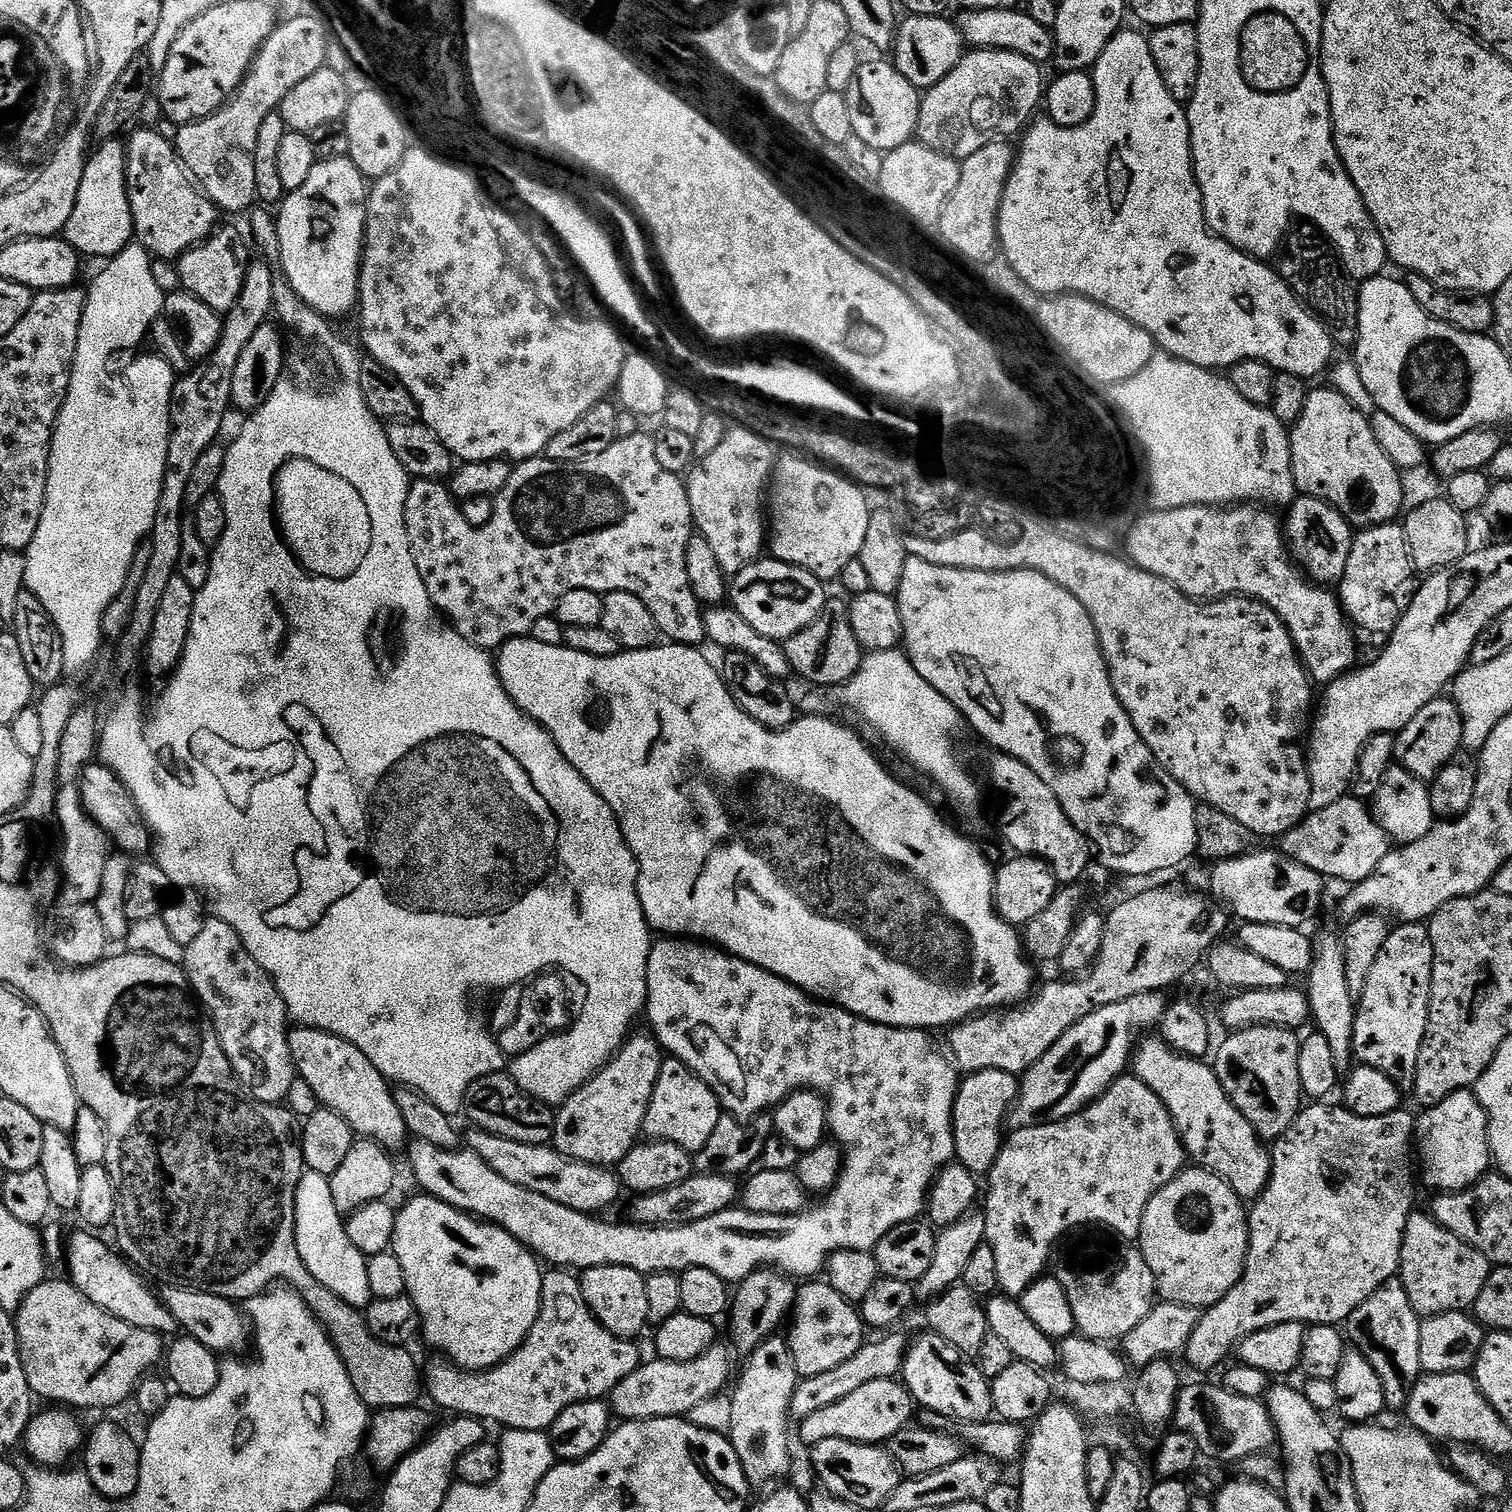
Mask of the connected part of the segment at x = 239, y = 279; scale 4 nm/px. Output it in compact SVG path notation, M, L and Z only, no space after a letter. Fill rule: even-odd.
M220 226L207 240L183 252L178 258L176 268L183 291L194 294L194 298L201 302L206 302L210 310L223 314L232 309L234 302L238 302L238 294L242 294L242 284L246 282L249 263L248 248L244 245L239 230Z

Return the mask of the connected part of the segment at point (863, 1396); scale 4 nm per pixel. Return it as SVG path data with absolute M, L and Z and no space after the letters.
M899 1379L866 1382L866 1386L854 1390L854 1394L842 1398L842 1402L834 1402L834 1406L822 1406L822 1410L810 1414L810 1418L799 1421L798 1428L808 1446L826 1442L826 1438L842 1438L859 1444L880 1446L913 1423L912 1408L912 1395Z

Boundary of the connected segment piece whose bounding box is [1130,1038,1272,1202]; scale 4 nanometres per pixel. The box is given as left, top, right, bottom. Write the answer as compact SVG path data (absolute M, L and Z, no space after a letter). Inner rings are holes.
M1159 1038L1148 1039L1137 1043L1130 1068L1139 1080L1154 1090L1154 1094L1158 1094L1158 1098L1162 1098L1184 1144L1187 1159L1195 1167L1222 1178L1241 1200L1255 1201L1268 1185L1272 1169L1272 1153L1265 1141L1257 1136L1254 1126L1246 1122L1234 1102L1230 1102L1211 1063L1175 1052Z

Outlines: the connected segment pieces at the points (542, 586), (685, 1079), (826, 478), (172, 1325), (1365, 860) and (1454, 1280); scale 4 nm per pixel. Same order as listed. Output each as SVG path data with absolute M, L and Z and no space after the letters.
M642 430L634 434L634 438L618 438L602 454L594 454L594 458L582 458L570 462L554 462L547 458L533 458L517 463L510 474L510 482L500 491L494 500L496 509L494 518L486 522L486 526L475 528L466 522L463 507L452 495L452 489L447 483L438 480L413 479L406 494L406 510L404 521L408 527L410 546L414 554L414 566L418 566L418 574L422 574L422 582L426 586L426 594L430 594L432 606L456 632L466 638L474 646L485 650L499 649L507 640L519 640L527 637L532 631L532 624L538 618L555 613L556 604L566 594L566 590L594 590L601 594L605 592L629 592L639 598L650 610L659 635L674 644L700 646L705 643L704 614L705 609L694 598L694 590L690 590L690 578L686 575L686 546L694 535L688 485L677 473L662 467L658 462L658 454L654 454L654 439Z
M668 1058L660 1068L650 1106L646 1110L643 1135L649 1141L674 1142L674 1146L682 1146L695 1154L706 1146L721 1115L720 1100L714 1090L710 1090L710 1086L706 1086L706 1082L702 1082L698 1074L694 1074L682 1061Z
M788 455L792 456L782 456L777 461L770 482L769 553L775 560L810 570L819 580L835 581L839 579L847 563L859 557L862 545L866 540L872 506L868 504L865 496L867 493L846 476L807 459L804 461L794 457L797 455Z
M83 1231L74 1233L72 1237L69 1235L66 1240L67 1275L72 1285L82 1290L82 1294L86 1294L94 1306L102 1306L102 1310L114 1314L114 1318L122 1318L122 1322L130 1322L130 1326L138 1326L142 1330L159 1332L165 1338L171 1337L171 1332L178 1328L176 1319L164 1305L163 1299L157 1293L156 1296L152 1293L153 1285L131 1263L126 1262L119 1251L111 1252L96 1237L99 1235Z
M1349 794L1326 806L1326 810L1309 811L1297 828L1279 837L1278 848L1291 860L1297 860L1329 881L1341 880L1344 886L1351 886L1361 884L1378 870L1378 862L1390 851L1390 841L1378 826L1369 805Z
M1413 1211L1412 1217L1406 1222L1398 1278L1406 1290L1406 1298L1410 1298L1410 1306L1414 1306L1417 1316L1427 1318L1447 1312L1462 1312L1471 1309L1478 1294L1482 1294L1482 1286L1486 1286L1489 1271L1488 1259L1478 1250L1474 1250L1474 1246L1470 1246L1466 1242L1462 1242L1462 1238L1450 1234L1450 1230L1446 1230L1432 1219L1427 1211Z

